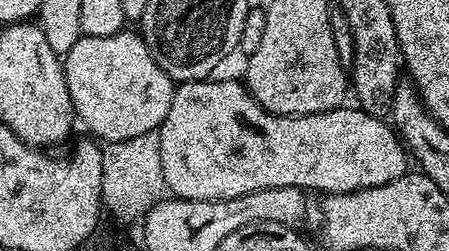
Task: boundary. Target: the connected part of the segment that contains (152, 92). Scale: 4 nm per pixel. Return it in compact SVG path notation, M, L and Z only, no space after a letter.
M125 30L118 34L110 34L110 38L81 35L80 40L74 42L74 46L62 60L64 80L70 90L73 113L78 117L79 123L81 120L93 132L89 133L105 145L155 133L166 118L166 113L170 111L170 102L176 93L172 77L167 76L162 66L156 64L143 35L133 32Z

